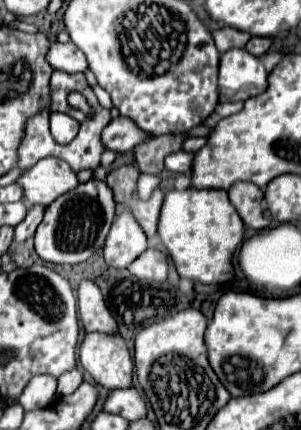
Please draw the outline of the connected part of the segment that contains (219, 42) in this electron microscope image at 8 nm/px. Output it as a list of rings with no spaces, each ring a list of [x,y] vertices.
[[[223,27],[223,29],[219,29],[219,31],[213,33],[213,39],[215,39],[215,45],[217,45],[219,53],[225,53],[225,51],[229,51],[233,47],[245,49],[245,45],[251,39],[251,35],[249,33],[239,33],[237,29]]]

